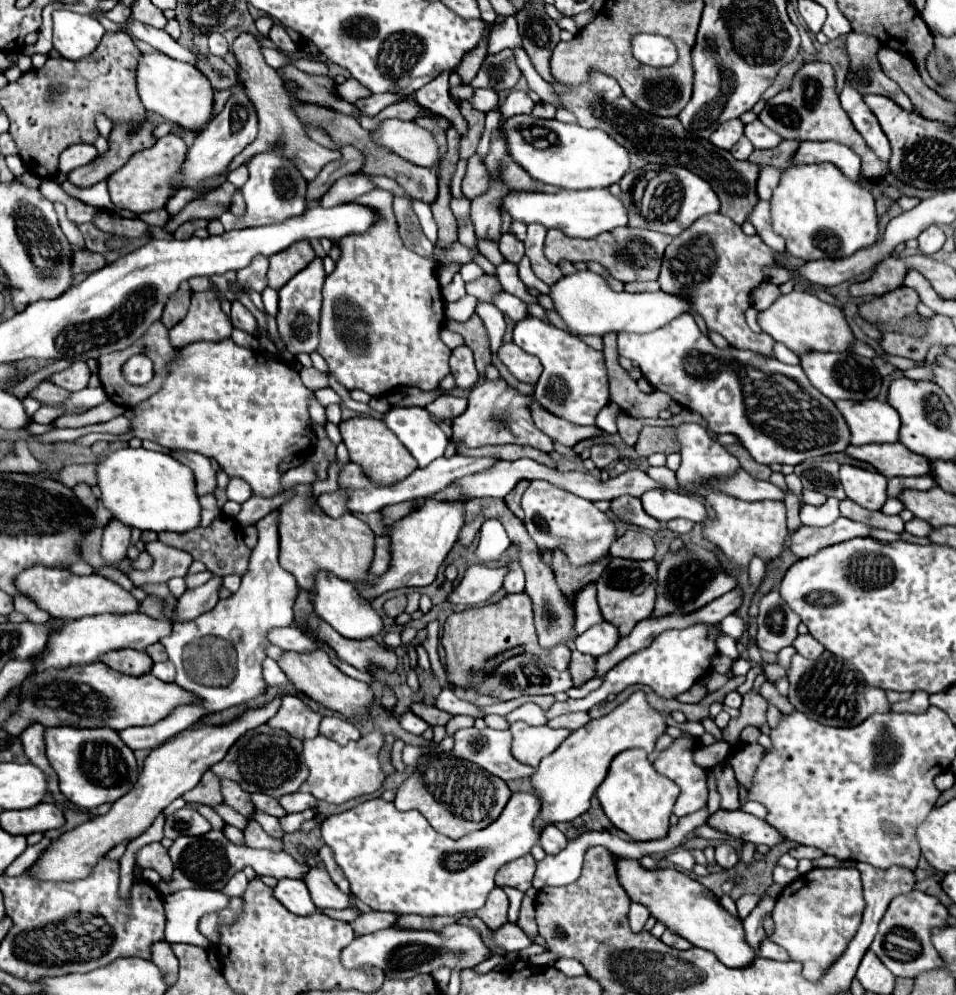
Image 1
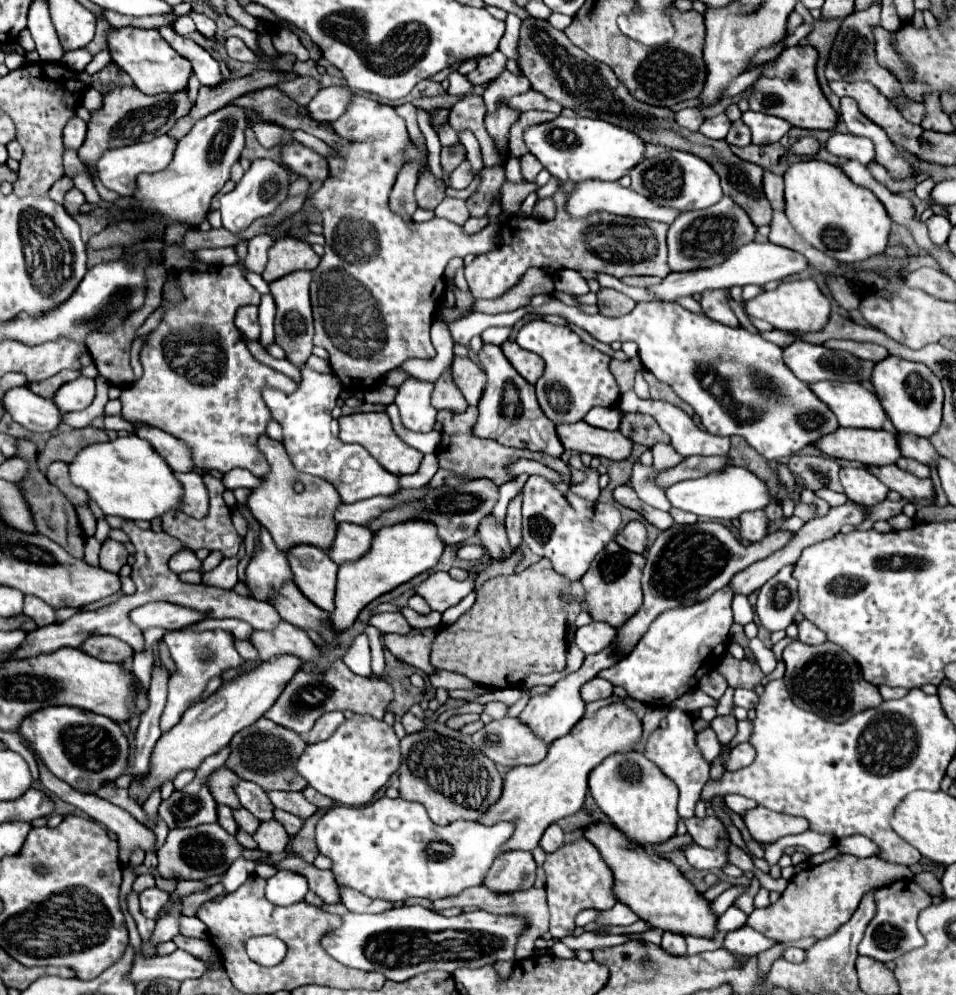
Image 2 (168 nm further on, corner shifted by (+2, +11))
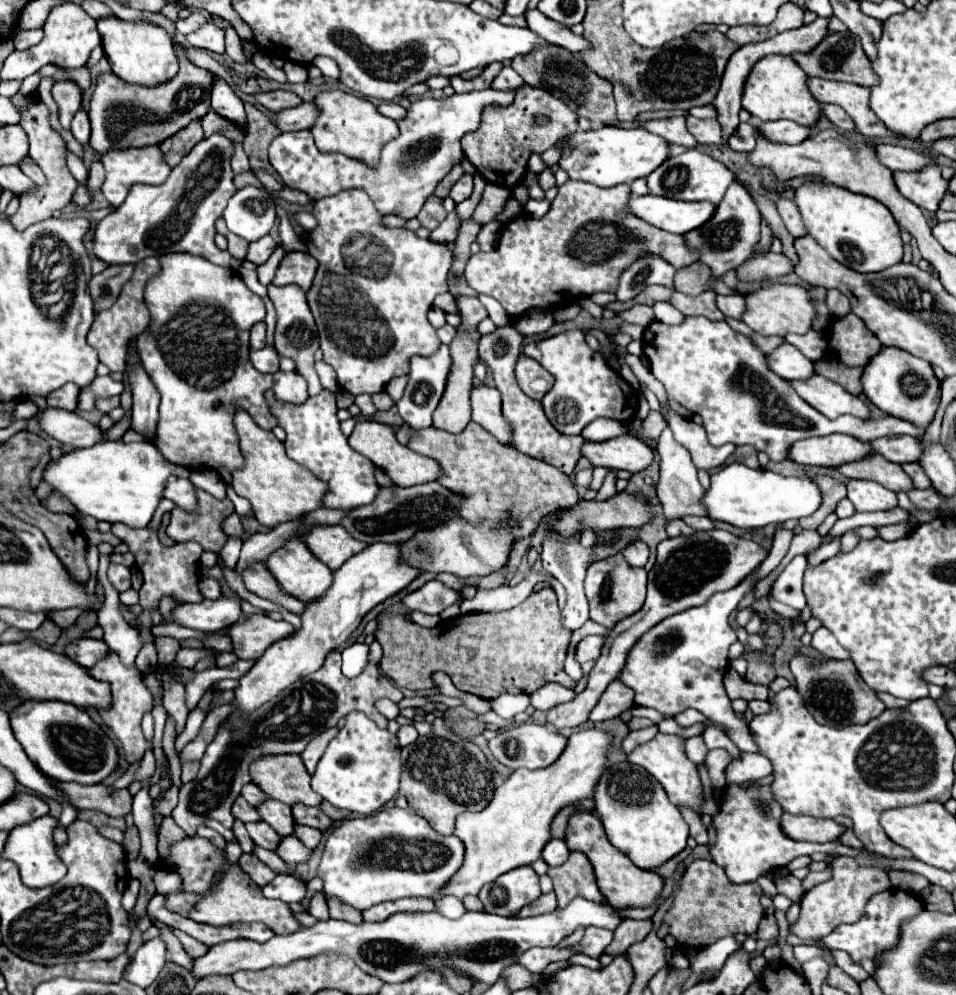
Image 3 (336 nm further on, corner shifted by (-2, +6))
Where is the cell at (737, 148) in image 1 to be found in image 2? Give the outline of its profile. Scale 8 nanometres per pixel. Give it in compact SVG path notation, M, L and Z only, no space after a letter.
M737 120L737 122L733 122L725 140L733 146L747 146L747 144L751 144L751 130L747 128L747 124L743 120Z

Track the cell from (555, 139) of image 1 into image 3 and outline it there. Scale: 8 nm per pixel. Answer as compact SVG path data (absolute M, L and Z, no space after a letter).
M607 125L591 131L575 131L573 135L559 141L561 157L559 167L569 173L573 181L587 181L597 187L615 187L621 183L631 183L647 173L655 171L667 157L667 141L659 135L649 133L643 127L627 129L617 125Z

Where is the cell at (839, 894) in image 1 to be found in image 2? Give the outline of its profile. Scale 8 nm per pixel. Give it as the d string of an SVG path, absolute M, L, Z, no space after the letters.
M843 854L815 868L807 868L795 874L787 890L781 894L781 898L767 908L757 908L747 918L747 924L761 932L763 936L773 938L777 942L789 942L805 936L827 938L853 916L861 898L869 890L887 886L897 880L908 879L913 879L913 872L907 866L891 864L883 858L859 860L855 856Z

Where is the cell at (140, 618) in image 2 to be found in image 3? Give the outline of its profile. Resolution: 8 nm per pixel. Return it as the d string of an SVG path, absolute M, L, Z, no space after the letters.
M215 599L201 603L183 603L171 611L171 623L197 629L197 631L219 631L237 623L241 605L237 599Z

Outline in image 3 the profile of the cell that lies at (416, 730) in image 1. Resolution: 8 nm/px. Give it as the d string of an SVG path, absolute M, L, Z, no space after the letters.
M403 725L403 727L399 729L399 733L397 733L397 739L399 739L399 745L401 745L401 747L411 745L417 737L419 737L419 733L417 733L417 729L415 729L413 725Z

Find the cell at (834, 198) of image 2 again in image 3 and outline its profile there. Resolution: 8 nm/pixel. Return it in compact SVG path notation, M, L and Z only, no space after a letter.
M805 181L795 189L795 203L801 211L807 233L839 263L859 273L873 273L887 269L903 259L903 241L899 237L899 225L887 213L885 205L851 193L831 183Z

